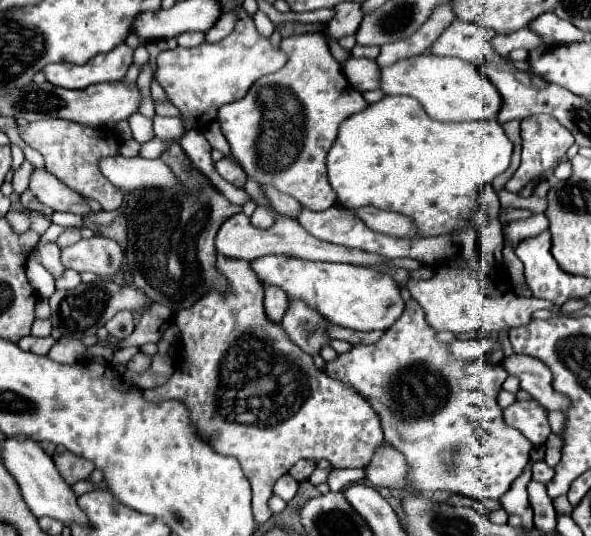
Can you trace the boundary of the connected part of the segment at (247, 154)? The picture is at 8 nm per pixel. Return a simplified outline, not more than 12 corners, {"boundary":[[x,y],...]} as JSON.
{"boundary":[[322,33],[216,121],[260,185],[324,211],[326,155],[368,107]]}

